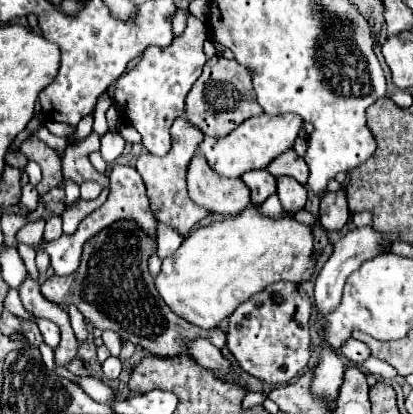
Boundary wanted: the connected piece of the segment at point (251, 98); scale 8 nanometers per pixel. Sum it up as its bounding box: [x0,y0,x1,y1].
[185,55,263,137]

